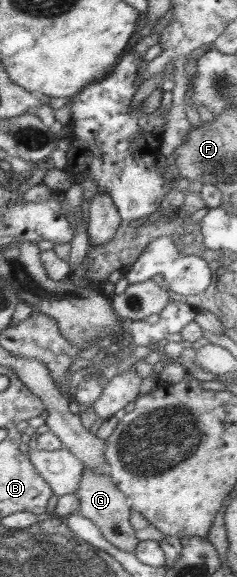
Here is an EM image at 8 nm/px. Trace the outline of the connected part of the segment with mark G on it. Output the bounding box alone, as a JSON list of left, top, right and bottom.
[76,465,139,553]

